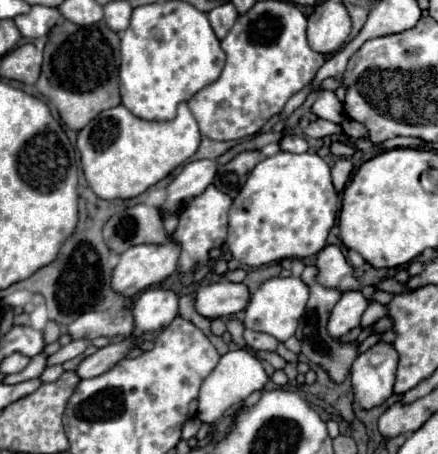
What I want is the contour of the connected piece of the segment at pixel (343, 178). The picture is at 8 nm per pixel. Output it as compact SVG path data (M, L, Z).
M346 158L336 160L336 164L332 166L332 180L334 180L334 188L336 188L338 192L344 190L346 182L348 182L348 178L350 178L350 174L352 174L352 170L354 170L354 164L352 164L350 160L346 160Z

